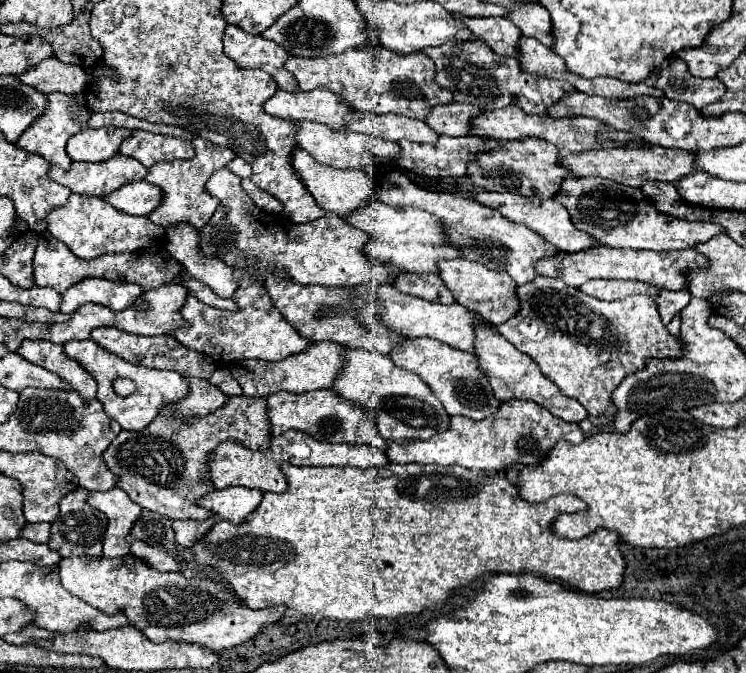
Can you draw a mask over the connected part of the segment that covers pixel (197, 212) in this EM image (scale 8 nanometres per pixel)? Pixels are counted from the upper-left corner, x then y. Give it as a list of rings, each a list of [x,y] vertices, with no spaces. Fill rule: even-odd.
[[[199,136],[193,138],[193,146],[195,146],[195,152],[197,152],[193,160],[159,162],[159,164],[149,168],[149,174],[145,178],[147,182],[157,184],[165,194],[161,206],[147,216],[153,223],[163,226],[165,229],[179,222],[189,222],[191,226],[199,230],[211,220],[211,216],[215,214],[215,210],[219,206],[219,200],[207,192],[205,184],[207,184],[209,176],[219,166],[227,166],[229,160],[235,158],[235,152],[227,146],[217,146],[217,144],[213,144],[205,138],[199,138]]]

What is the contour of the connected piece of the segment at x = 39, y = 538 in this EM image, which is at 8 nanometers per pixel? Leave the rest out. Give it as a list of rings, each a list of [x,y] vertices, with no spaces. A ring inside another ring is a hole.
[[[37,522],[37,524],[27,524],[23,530],[23,538],[33,540],[33,542],[47,542],[51,532],[49,532],[51,524],[49,522]]]

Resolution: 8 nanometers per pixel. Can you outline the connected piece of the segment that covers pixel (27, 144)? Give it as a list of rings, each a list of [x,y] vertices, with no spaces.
[[[49,94],[49,106],[45,114],[21,134],[17,144],[23,150],[41,154],[49,164],[69,170],[73,160],[65,152],[65,144],[73,134],[79,132],[79,126],[71,122],[73,112],[75,102],[71,102],[71,96]]]

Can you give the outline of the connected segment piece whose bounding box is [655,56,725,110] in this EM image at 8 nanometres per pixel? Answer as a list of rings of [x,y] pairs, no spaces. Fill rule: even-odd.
[[[673,56],[659,70],[655,88],[663,90],[665,96],[675,102],[691,102],[697,110],[717,102],[725,94],[719,78],[695,78],[683,60]]]

